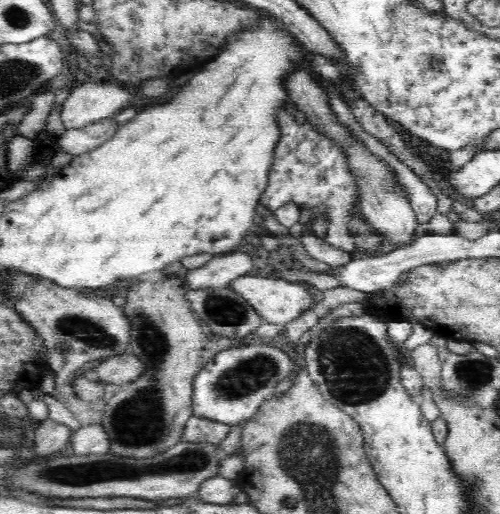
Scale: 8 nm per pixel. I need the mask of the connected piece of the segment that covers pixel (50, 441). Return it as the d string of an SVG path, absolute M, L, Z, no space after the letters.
M48 418L36 427L34 432L34 450L36 458L48 457L57 451L64 449L70 443L73 430Z

